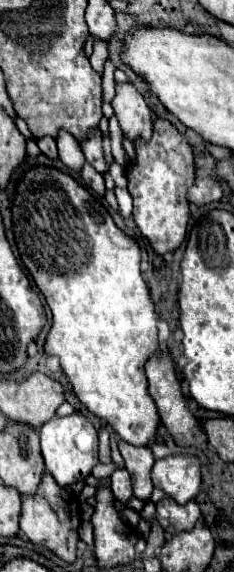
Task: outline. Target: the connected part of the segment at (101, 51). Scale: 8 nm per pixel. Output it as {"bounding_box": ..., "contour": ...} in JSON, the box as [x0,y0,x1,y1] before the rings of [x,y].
{"bounding_box":[91,40,107,74],"contour":[[[95,40],[95,46],[93,46],[93,54],[91,54],[91,66],[95,72],[103,74],[103,64],[107,60],[107,44],[101,42],[101,40]]]}

